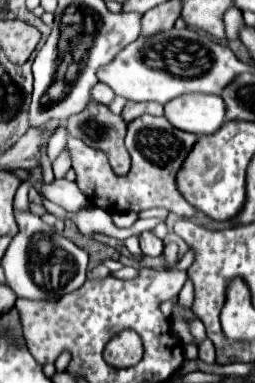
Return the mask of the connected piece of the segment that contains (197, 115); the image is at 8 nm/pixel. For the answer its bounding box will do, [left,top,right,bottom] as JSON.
[165,94,225,134]

